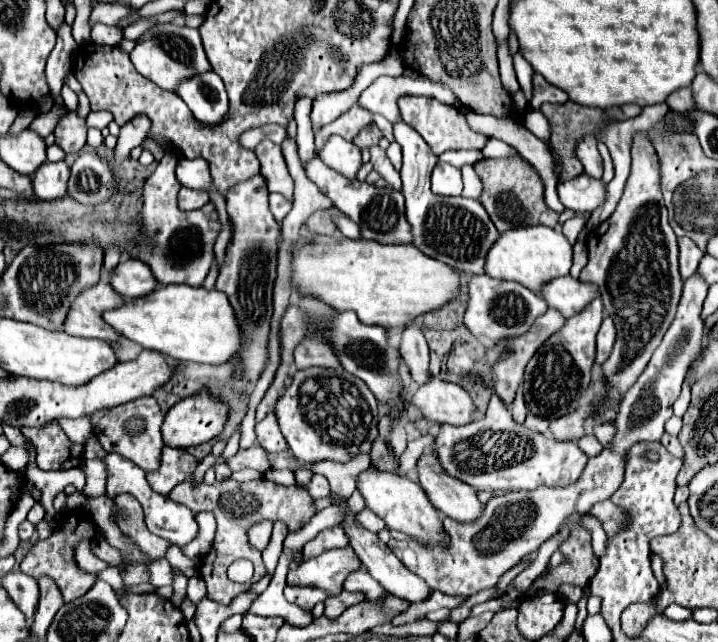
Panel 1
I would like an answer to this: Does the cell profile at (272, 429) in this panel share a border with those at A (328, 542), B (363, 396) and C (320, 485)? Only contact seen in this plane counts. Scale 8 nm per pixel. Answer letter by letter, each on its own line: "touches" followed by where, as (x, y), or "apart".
A: apart
B: touches (281, 431)
C: apart

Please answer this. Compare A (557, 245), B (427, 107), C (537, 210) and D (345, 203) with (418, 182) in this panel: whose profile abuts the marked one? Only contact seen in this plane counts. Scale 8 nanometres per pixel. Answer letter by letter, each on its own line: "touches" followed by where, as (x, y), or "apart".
A: touches (487, 252)
B: touches (420, 136)
C: touches (490, 218)
D: touches (407, 218)

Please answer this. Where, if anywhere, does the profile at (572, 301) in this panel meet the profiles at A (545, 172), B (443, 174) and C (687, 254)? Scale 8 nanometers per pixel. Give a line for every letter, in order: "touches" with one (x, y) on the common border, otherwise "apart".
A: apart
B: apart
C: apart

